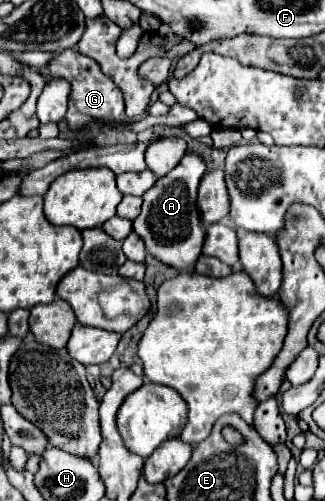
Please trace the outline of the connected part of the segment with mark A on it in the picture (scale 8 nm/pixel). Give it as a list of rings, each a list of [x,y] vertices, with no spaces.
[[[185,154],[185,158],[157,184],[143,194],[141,214],[133,220],[133,232],[145,242],[147,252],[159,262],[177,268],[179,272],[195,272],[195,262],[201,256],[205,240],[205,226],[197,210],[197,188],[205,174],[205,162],[197,154]]]

